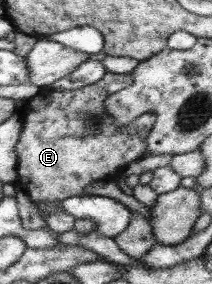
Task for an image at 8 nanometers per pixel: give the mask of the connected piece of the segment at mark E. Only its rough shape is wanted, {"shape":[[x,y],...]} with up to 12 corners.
{"shape":[[107,72],[24,101],[16,187],[32,203],[85,194],[148,151],[157,121],[104,109]]}

